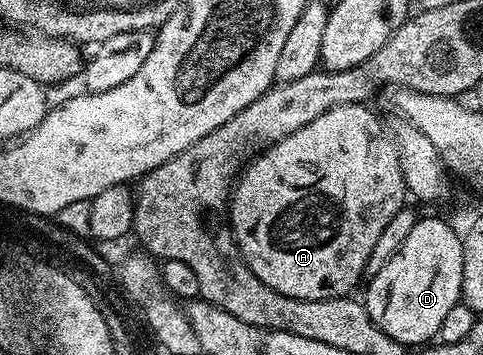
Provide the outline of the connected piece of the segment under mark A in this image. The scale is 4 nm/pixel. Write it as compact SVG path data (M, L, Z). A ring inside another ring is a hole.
M352 104L351 106L335 106L335 110L327 110L327 114L319 114L319 118L315 118L315 122L307 122L307 126L303 126L303 130L295 130L295 134L291 134L287 138L283 138L277 144L270 144L260 154L254 155L252 159L244 165L243 171L238 175L235 181L235 187L231 193L231 199L227 209L227 220L231 225L231 231L237 241L238 248L245 255L245 260L251 266L251 270L263 282L267 282L267 286L271 286L271 290L279 290L279 294L287 294L287 298L295 298L296 300L322 300L323 298L339 298L340 296L349 296L352 288L356 286L365 276L365 267L371 258L371 252L375 250L375 242L379 242L379 234L383 234L383 229L387 227L387 222L391 222L391 218L395 218L395 214L399 214L399 210L406 207L407 191L404 184L403 172L400 169L399 154L394 144L394 138L381 125L381 120L375 113L365 104Z

